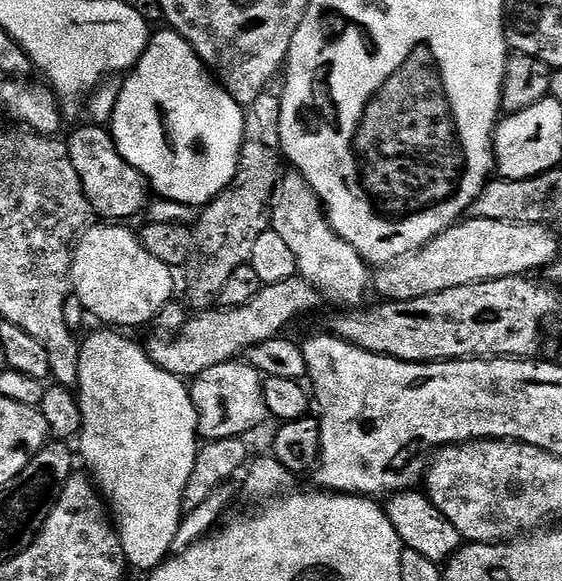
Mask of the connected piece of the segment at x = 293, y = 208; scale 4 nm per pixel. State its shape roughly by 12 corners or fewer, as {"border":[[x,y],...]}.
{"border":[[288,171],[270,229],[299,276],[360,307],[369,266],[333,231],[319,195]]}

